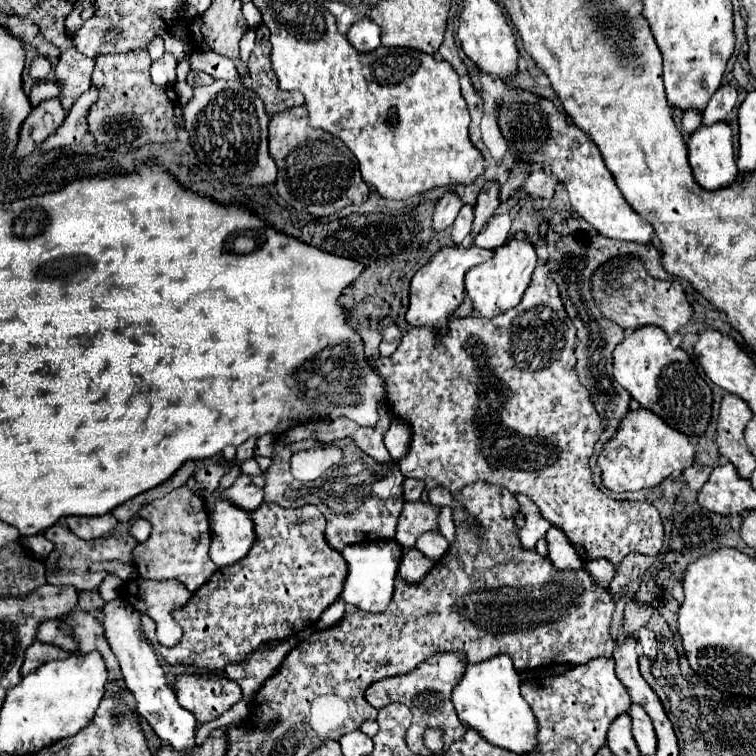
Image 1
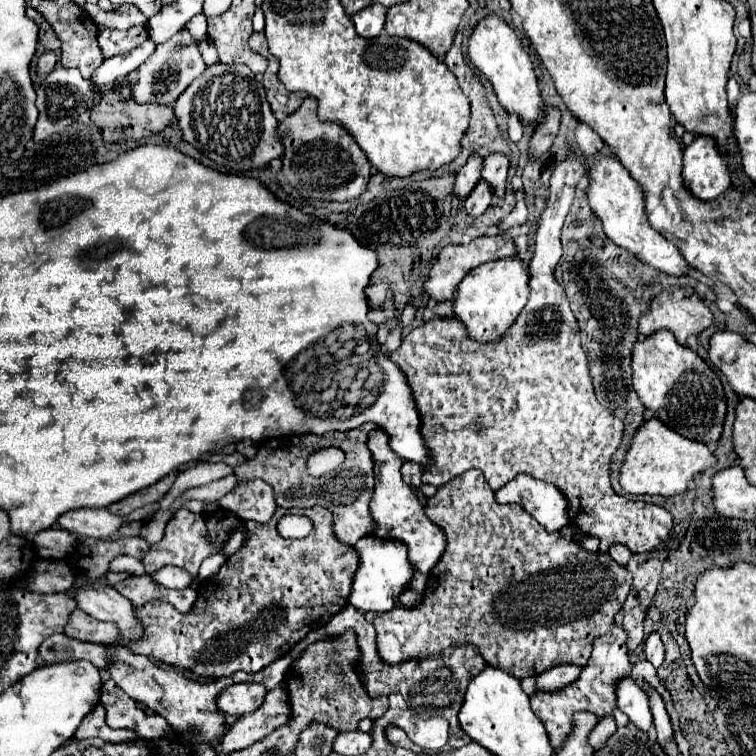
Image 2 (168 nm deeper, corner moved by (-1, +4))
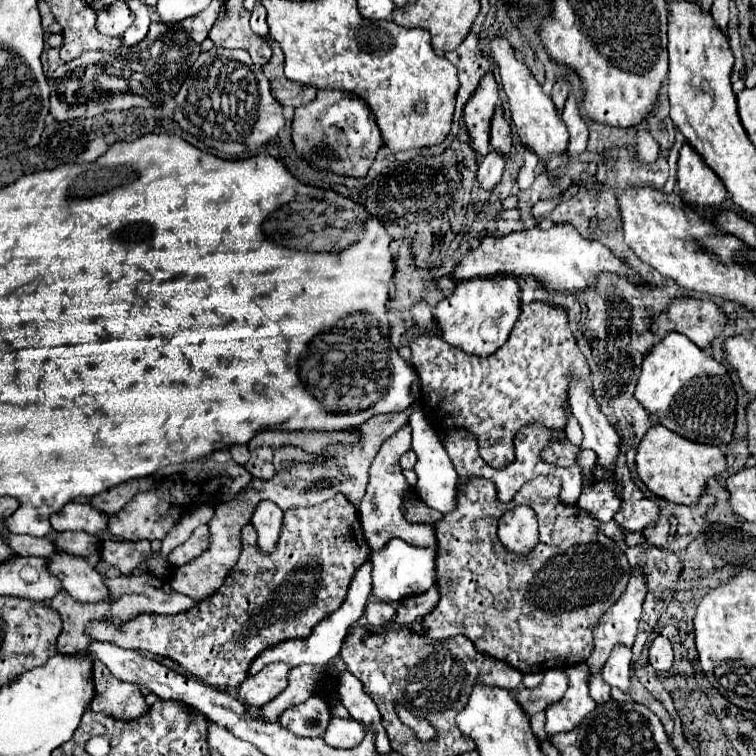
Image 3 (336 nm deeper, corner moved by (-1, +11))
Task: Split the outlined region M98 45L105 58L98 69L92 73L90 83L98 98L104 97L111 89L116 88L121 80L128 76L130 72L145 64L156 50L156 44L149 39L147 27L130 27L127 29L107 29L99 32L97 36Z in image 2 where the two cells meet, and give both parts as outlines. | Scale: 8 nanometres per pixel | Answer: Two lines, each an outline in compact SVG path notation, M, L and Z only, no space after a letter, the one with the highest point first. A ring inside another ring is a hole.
M130 27L127 29L107 29L99 32L98 45L102 57L108 59L114 55L128 53L149 39L147 27Z
M146 39L142 45L133 48L128 53L114 55L104 59L98 69L92 73L90 83L98 98L104 97L111 89L116 88L121 80L130 72L145 64L156 50L156 44L151 39Z

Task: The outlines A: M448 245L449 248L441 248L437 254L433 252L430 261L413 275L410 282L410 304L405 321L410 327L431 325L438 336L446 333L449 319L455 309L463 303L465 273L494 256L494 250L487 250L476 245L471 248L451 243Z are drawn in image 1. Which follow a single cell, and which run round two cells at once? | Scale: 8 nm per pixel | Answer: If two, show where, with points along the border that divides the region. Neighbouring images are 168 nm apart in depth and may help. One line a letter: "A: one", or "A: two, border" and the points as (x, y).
A: one

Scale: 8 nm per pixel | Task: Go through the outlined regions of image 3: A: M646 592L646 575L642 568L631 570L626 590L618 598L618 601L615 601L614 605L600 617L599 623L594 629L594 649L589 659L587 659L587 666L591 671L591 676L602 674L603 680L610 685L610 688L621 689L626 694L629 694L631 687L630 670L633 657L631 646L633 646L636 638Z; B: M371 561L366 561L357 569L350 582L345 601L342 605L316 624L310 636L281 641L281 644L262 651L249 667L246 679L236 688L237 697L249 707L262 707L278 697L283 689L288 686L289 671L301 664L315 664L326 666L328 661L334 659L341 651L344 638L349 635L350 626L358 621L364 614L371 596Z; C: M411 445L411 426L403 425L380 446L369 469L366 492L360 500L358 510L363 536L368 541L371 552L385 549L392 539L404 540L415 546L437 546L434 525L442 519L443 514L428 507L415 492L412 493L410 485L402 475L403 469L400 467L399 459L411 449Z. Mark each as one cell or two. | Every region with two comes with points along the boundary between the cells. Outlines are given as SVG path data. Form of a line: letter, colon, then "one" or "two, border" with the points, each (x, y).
A: two, border (630, 647), (623, 643), (617, 644), (609, 653), (602, 666), (601, 673)
B: two, border (290, 668), (282, 661), (271, 662), (255, 675), (247, 676)
C: two, border (411, 489), (404, 494), (402, 500), (404, 517), (409, 522), (431, 524), (433, 526)

